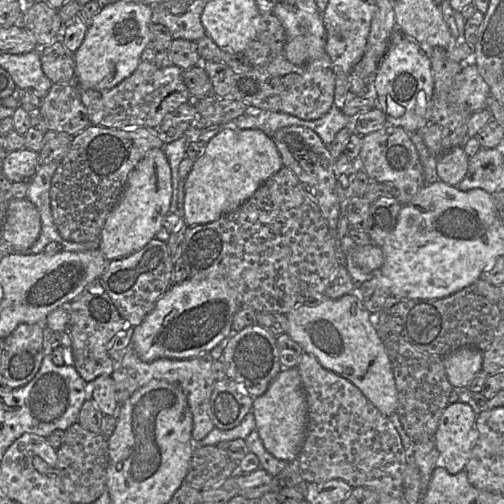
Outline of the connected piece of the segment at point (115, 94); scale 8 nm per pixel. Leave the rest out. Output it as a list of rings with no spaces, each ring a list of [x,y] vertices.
[[[141,60],[130,76],[111,89],[92,90],[79,87],[80,98],[92,125],[116,129],[158,128],[167,113],[190,101],[191,96],[182,72],[183,69],[176,65],[158,68],[153,62]]]

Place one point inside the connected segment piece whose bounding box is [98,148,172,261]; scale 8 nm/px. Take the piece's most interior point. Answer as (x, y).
(139, 213)

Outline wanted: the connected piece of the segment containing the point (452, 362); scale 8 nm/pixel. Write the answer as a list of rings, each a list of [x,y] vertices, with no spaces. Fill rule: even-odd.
[[[462,347],[443,358],[448,380],[454,388],[467,388],[475,375],[482,371],[483,352],[476,348]]]

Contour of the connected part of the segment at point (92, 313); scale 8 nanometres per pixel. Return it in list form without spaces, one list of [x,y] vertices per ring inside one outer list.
[[[99,278],[89,283],[82,293],[71,301],[69,304],[68,332],[72,339],[74,367],[87,384],[91,384],[99,376],[111,376],[120,364],[127,348],[131,347],[134,328],[121,317]]]

